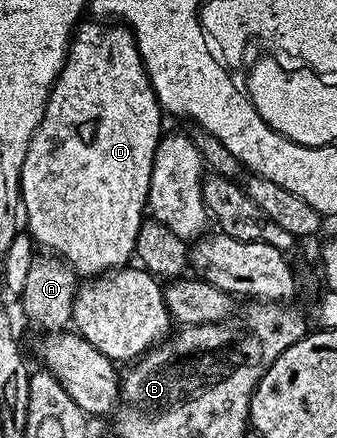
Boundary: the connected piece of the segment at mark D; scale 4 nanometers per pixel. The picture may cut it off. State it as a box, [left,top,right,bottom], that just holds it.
[20,21,162,277]

